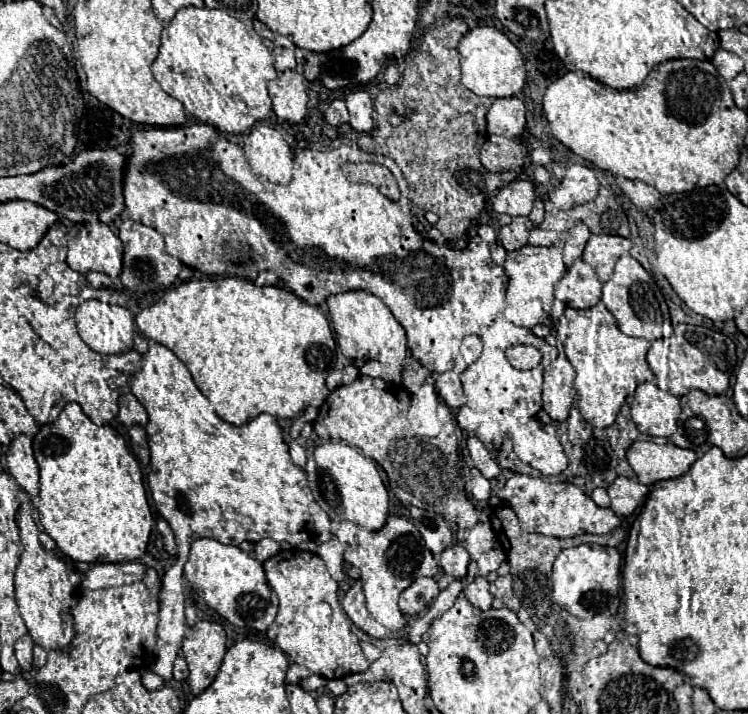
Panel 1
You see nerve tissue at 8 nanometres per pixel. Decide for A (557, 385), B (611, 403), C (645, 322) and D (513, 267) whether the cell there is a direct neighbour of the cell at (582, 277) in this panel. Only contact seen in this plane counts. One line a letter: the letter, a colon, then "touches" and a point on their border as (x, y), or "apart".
A: apart
B: touches (582, 309)
C: touches (600, 292)
D: touches (558, 282)

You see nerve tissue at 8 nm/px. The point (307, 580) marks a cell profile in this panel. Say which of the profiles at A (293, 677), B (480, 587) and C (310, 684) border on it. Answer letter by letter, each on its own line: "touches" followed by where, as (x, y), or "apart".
A: touches (301, 665)
B: apart
C: touches (318, 675)

